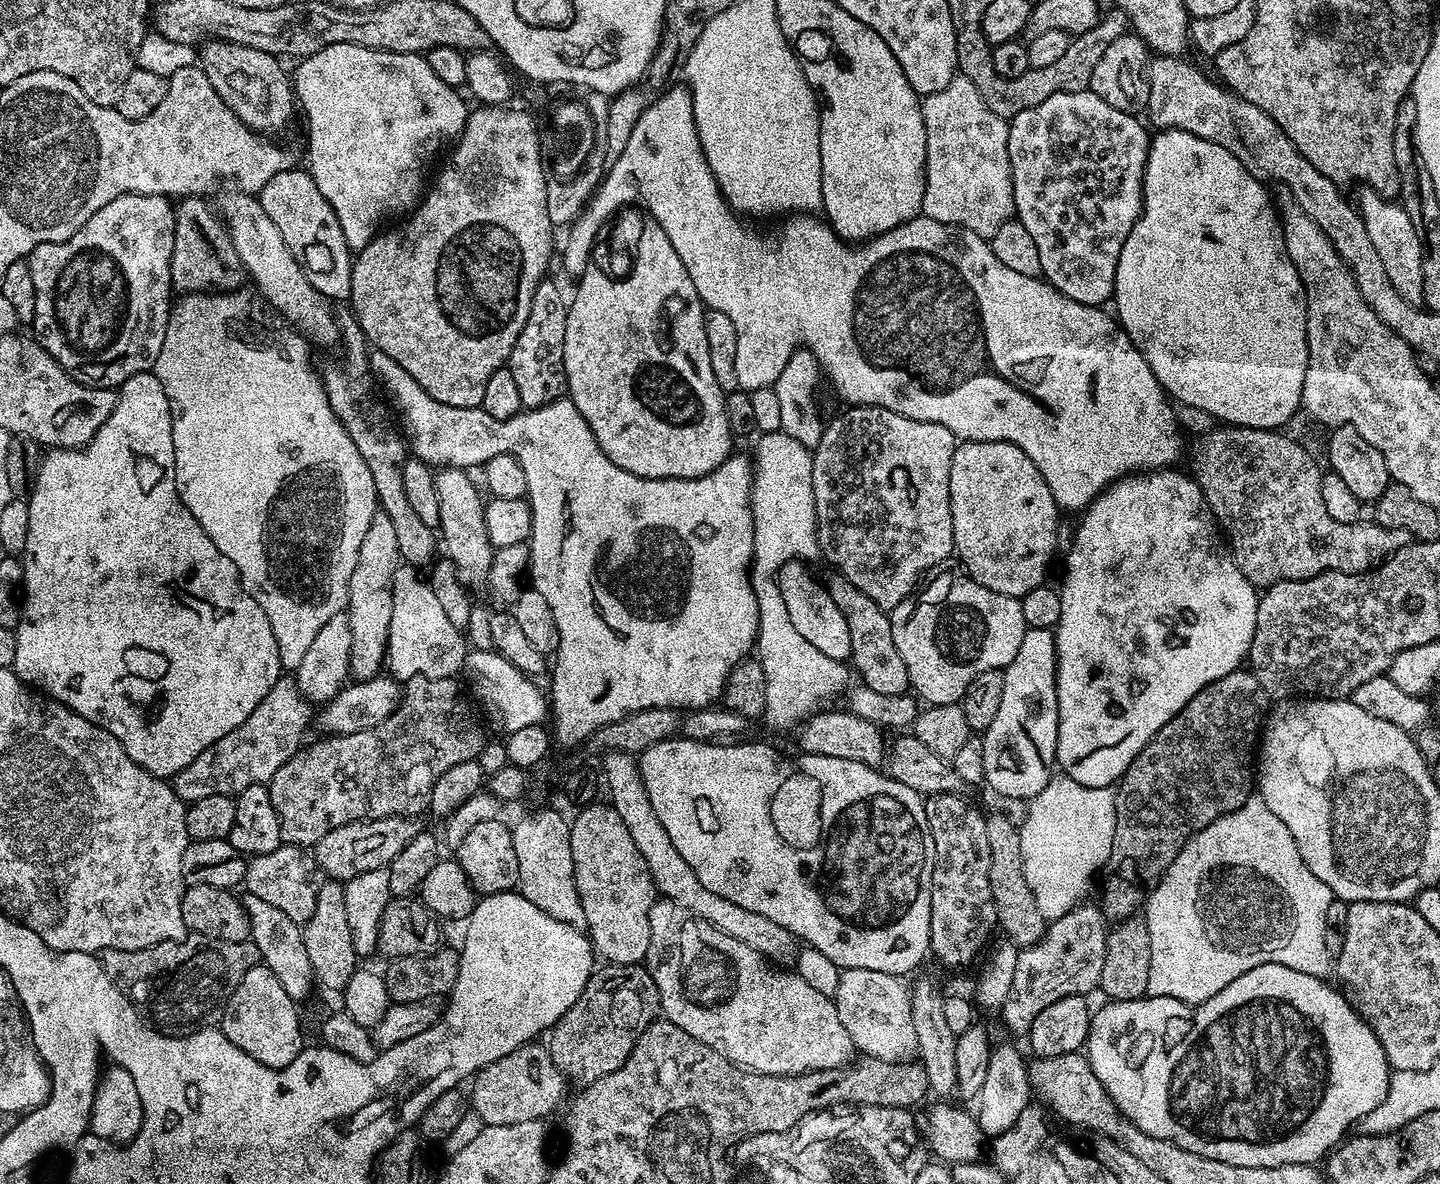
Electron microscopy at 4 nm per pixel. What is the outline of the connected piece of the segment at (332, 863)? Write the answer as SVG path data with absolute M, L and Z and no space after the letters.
M398 816L342 824L326 832L312 847L312 853L325 877L343 882L358 874L390 865L406 848L406 843L422 831L420 822L417 817Z

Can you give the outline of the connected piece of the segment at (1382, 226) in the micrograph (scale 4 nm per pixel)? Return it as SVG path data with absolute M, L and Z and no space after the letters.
M1364 186L1359 189L1360 200L1358 199L1358 211L1364 220L1366 234L1370 234L1370 242L1374 242L1379 256L1382 258L1382 266L1386 266L1386 275L1390 277L1390 282L1406 302L1417 306L1424 303L1424 278L1422 276L1422 258L1424 257L1424 247L1418 238L1418 230L1414 230L1414 222L1410 222L1410 214L1406 214L1403 204L1395 199L1378 194L1370 187Z

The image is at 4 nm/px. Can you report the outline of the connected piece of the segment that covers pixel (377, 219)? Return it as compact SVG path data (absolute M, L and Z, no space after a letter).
M335 44L325 48L317 48L316 53L310 57L312 64L312 92L299 93L298 104L302 109L302 116L308 119L308 164L314 182L318 190L322 190L322 198L330 202L334 214L338 214L338 226L342 226L342 234L346 238L348 247L359 250L367 246L372 239L381 231L383 222L387 216L392 216L395 212L407 213L415 209L422 199L422 193L426 188L424 175L428 172L428 167L432 164L432 159L440 152L440 147L444 143L455 141L460 135L460 131L466 126L469 105L464 105L461 93L457 89L446 86L434 70L430 70L427 59L423 55L411 52L410 54L398 54L397 52L387 52L386 50L370 50L366 46L354 46L353 44Z

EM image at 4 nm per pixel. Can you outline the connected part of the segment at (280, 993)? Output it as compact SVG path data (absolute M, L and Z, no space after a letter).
M261 962L242 974L242 982L238 982L234 994L230 994L222 1009L218 1027L234 1046L238 1046L238 1050L246 1050L246 1054L262 1066L285 1068L306 1047L304 1032L300 1029L300 1012L296 1008L299 1008L297 1001L282 990L282 982L278 982Z

